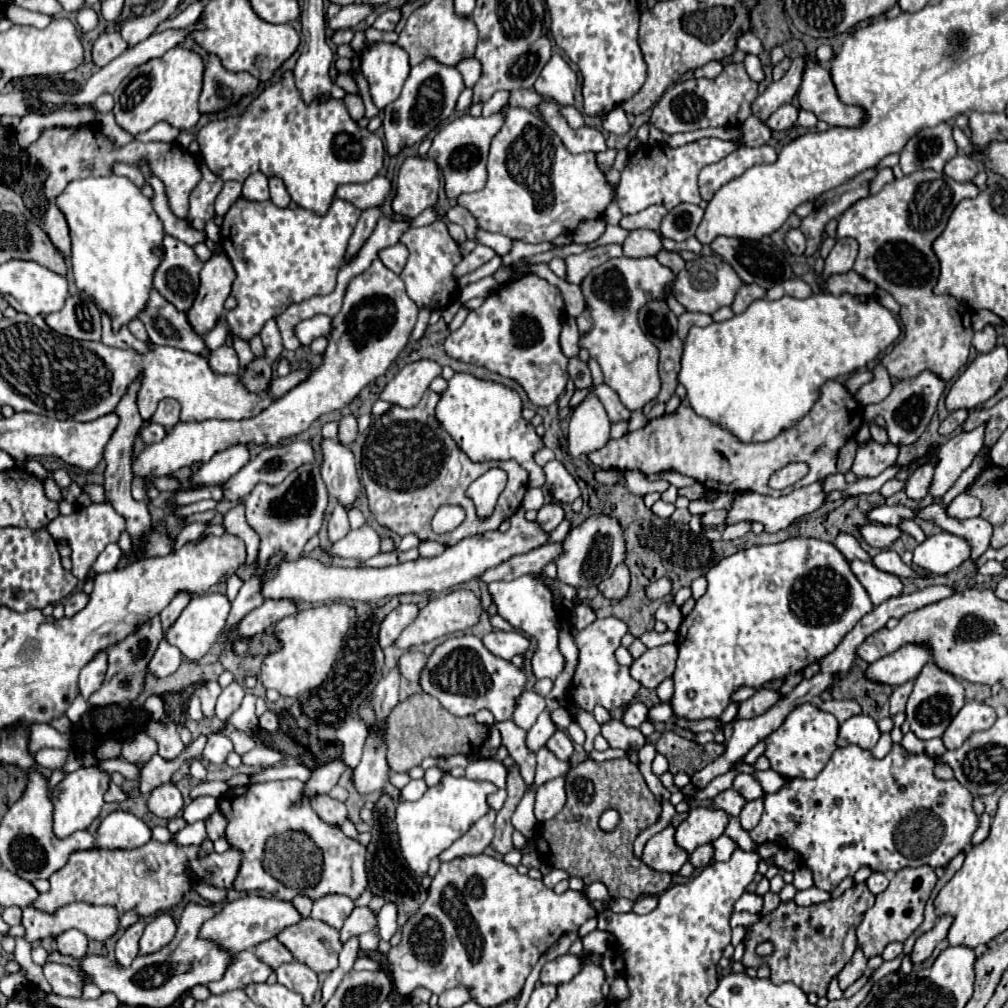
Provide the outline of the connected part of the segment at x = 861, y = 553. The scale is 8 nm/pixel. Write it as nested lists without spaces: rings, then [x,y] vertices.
[[[839,534],[835,540],[835,546],[841,550],[841,554],[851,562],[851,560],[863,560],[863,562],[871,562],[871,556],[857,544],[855,536],[851,534]]]

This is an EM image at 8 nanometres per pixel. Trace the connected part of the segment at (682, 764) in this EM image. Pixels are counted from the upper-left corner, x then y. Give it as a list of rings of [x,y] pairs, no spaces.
[[[663,732],[661,738],[655,742],[655,750],[669,760],[671,774],[685,772],[693,776],[709,762],[719,758],[725,752],[725,746],[719,742],[709,742],[701,746],[697,742],[677,736],[675,732]]]

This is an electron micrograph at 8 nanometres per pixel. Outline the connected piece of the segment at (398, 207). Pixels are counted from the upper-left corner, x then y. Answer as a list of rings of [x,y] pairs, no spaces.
[[[411,156],[407,158],[397,176],[397,190],[393,198],[393,212],[405,216],[419,216],[425,208],[437,204],[439,170],[435,160]]]

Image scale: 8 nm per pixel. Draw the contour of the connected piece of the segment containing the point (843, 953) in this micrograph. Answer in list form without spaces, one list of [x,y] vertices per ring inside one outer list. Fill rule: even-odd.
[[[865,882],[855,884],[839,898],[831,898],[813,906],[797,906],[793,900],[781,902],[773,912],[759,914],[759,920],[747,926],[747,936],[743,942],[743,964],[751,968],[759,968],[765,964],[771,970],[771,982],[781,984],[791,980],[805,994],[815,992],[817,996],[825,996],[829,982],[837,978],[843,966],[851,960],[857,948],[855,928],[861,924],[865,912],[873,904],[875,894],[867,888]],[[763,940],[775,942],[775,962],[765,962],[755,954],[755,946]]]

